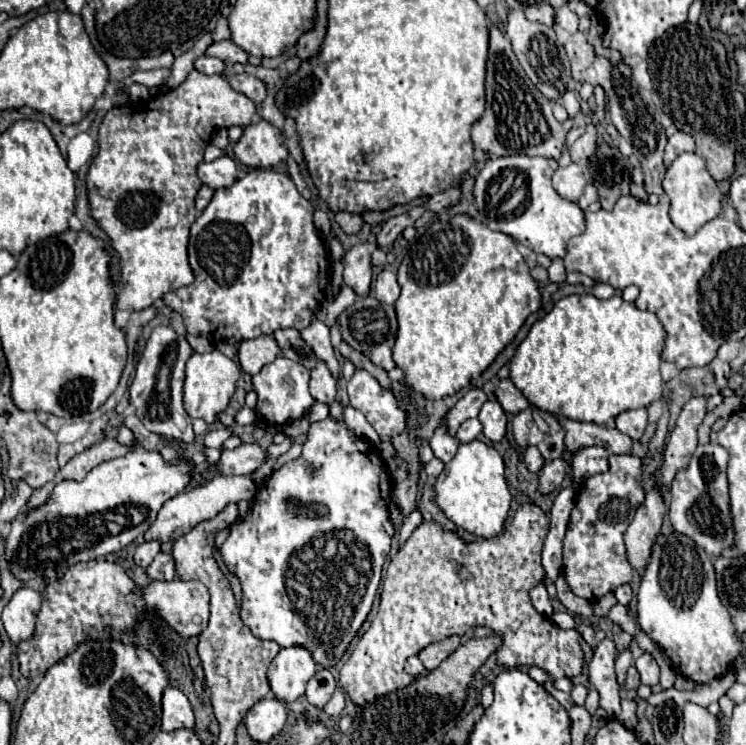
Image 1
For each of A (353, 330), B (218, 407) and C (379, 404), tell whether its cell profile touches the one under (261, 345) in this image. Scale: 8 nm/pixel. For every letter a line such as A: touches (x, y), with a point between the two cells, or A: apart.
A: apart
B: touches (239, 366)
C: apart

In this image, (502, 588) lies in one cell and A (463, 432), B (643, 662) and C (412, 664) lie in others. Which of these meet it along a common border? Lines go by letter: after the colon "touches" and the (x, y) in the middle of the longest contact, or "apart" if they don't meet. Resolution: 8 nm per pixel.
A: apart
B: apart
C: touches (404, 669)

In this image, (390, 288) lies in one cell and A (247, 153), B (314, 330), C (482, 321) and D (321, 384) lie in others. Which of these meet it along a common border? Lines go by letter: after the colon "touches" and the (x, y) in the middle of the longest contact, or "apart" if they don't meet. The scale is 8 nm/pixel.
A: apart
B: apart
C: touches (399, 285)
D: apart

